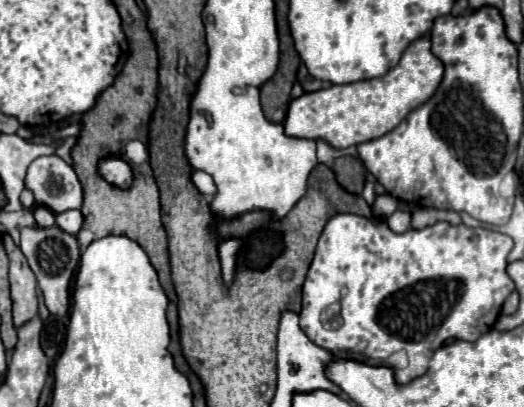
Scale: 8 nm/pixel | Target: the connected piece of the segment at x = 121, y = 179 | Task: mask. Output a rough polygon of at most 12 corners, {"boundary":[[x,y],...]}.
{"boundary":[[108,156],[100,162],[100,174],[118,188],[132,184],[130,166]]}

